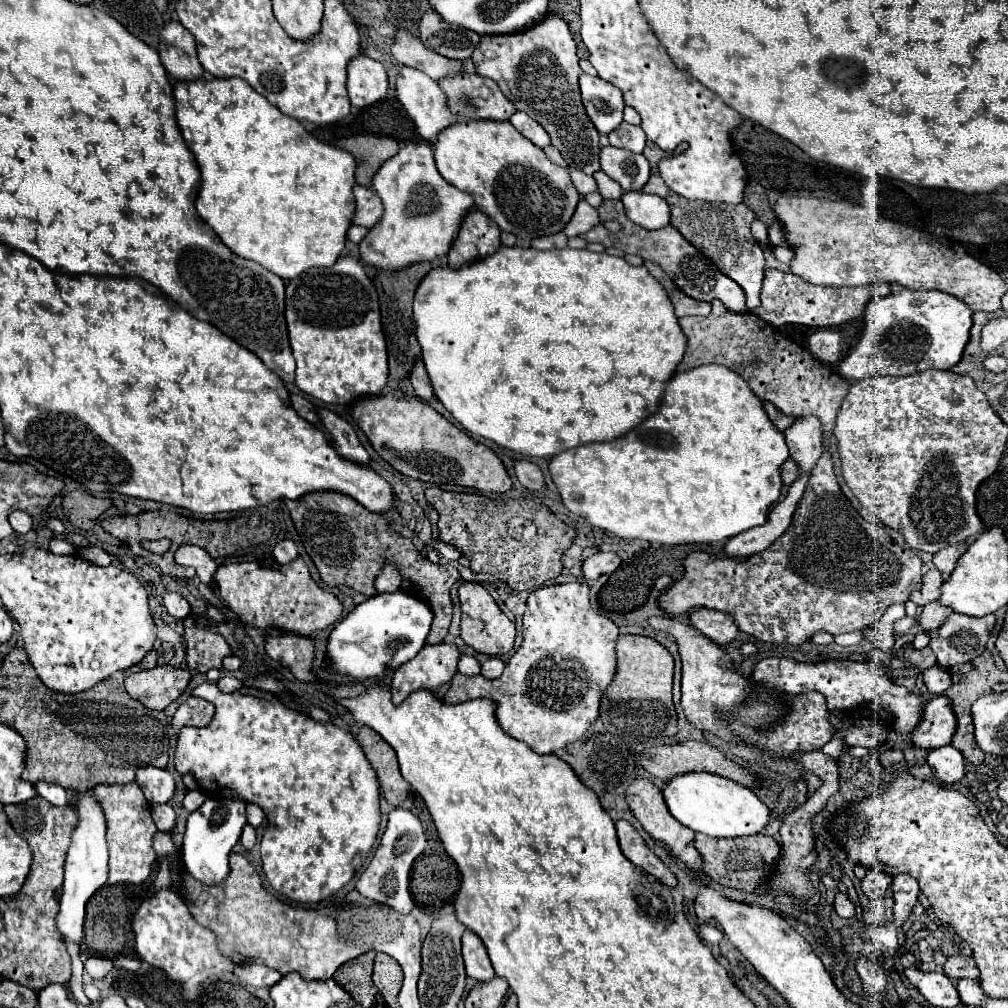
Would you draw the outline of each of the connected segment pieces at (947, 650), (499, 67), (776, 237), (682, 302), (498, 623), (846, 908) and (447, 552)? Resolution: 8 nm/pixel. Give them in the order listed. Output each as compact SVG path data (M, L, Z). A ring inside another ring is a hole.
M952 613L940 629L930 633L930 649L938 657L938 665L952 667L976 659L994 629L996 617L962 617Z
M546 15L542 23L520 33L482 37L472 53L472 61L482 77L498 83L518 111L534 117L550 133L552 145L562 153L568 169L578 169L586 175L600 171L598 131L586 115L580 97L578 77L582 69L578 67L576 43L560 17Z
M778 219L768 227L768 243L770 243L770 247L790 247L786 233L782 229L782 223Z
M644 261L644 267L652 273L652 277L654 277L654 279L664 287L664 291L668 293L668 297L670 297L670 301L672 301L672 305L674 305L676 317L686 317L686 315L702 315L702 317L706 317L706 315L710 315L710 303L706 303L706 301L694 301L694 299L686 297L686 295L674 285L674 281L670 281L670 277L668 277L658 265L654 265L654 263L650 263L650 261Z
M462 583L458 589L460 605L462 605L462 623L460 623L460 637L466 645L470 645L476 653L484 653L490 657L506 655L514 647L516 627L514 623L500 611L492 595L478 583Z
M838 893L836 895L836 901L834 901L834 909L840 917L852 917L854 915L854 905L852 901L848 899L846 893Z
M437 541L430 548L425 548L427 551L437 550L442 557L449 561L458 560L461 557L461 553L452 545L445 544L441 541Z

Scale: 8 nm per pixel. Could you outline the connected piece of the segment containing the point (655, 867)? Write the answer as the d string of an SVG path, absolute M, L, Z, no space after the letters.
M616 821L616 831L618 831L618 841L620 841L620 849L622 853L640 869L644 869L646 873L654 875L656 879L660 879L664 885L674 887L676 885L676 877L674 873L652 853L652 849L642 841L640 833L628 823L628 821Z

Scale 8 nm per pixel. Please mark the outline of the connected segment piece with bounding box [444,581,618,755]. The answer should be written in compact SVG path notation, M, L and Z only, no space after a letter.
M584 581L544 585L532 591L526 601L526 613L522 617L522 623L524 641L520 649L510 657L504 673L498 679L486 679L482 675L464 677L462 673L456 673L452 679L452 687L448 689L444 699L448 703L462 703L474 697L494 699L498 703L496 719L510 737L526 743L534 753L554 753L556 749L578 741L598 719L600 697L614 675L614 645L618 637L618 627L608 617L592 609L590 587Z

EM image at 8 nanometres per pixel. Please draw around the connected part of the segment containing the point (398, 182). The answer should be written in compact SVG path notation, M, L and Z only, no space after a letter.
M408 143L394 157L390 157L372 177L372 191L378 193L378 197L382 199L384 215L368 231L368 235L360 241L360 255L366 263L382 267L382 269L402 269L410 263L434 261L436 257L442 257L444 253L448 253L448 249L458 233L458 225L460 225L462 217L466 215L468 209L474 207L474 201L468 193L458 191L456 187L448 185L440 177L438 169L434 165L432 149L430 149L430 145L424 145L424 143Z

